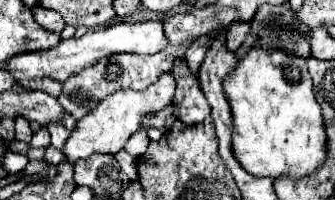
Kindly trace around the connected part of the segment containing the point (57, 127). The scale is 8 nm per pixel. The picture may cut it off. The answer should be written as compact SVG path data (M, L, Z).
M48 122L48 124L44 124L44 126L48 128L48 132L50 132L50 136L52 136L52 146L58 148L58 150L62 150L62 148L64 148L64 142L66 142L68 136L70 136L70 132L68 132L60 122Z

